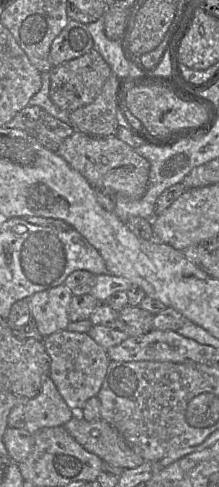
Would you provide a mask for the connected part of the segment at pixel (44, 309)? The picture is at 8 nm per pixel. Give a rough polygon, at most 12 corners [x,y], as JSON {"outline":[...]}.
{"outline":[[64,285],[30,297],[42,337],[67,330],[73,294]]}

